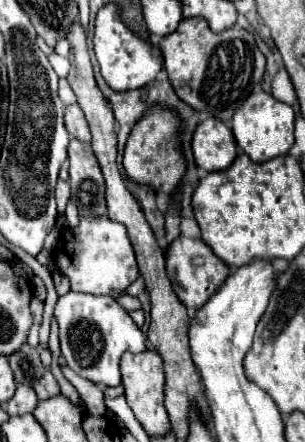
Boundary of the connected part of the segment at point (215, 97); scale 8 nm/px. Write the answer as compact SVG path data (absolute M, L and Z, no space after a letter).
M183 18L175 32L159 40L159 48L165 56L165 70L169 82L181 100L191 104L195 110L213 114L225 124L231 122L233 114L245 98L261 90L261 78L265 72L265 56L255 44L251 32L233 26L215 34L203 18Z

